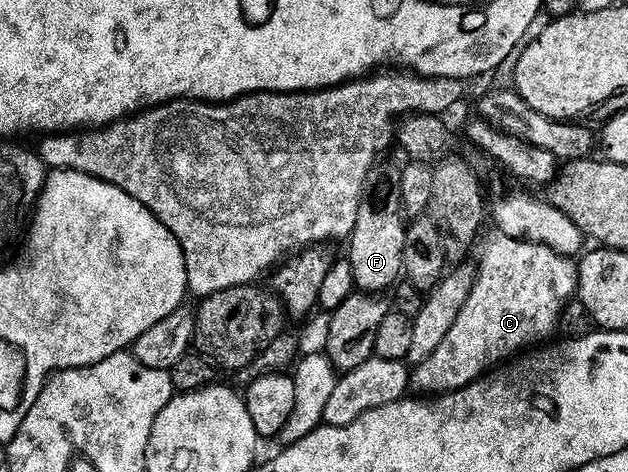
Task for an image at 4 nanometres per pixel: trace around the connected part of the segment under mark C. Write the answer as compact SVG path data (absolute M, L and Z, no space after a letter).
M500 232L485 242L481 250L481 263L475 266L473 290L467 296L455 324L451 324L451 332L427 356L427 360L416 363L409 375L409 390L417 396L440 396L450 394L453 390L461 390L476 382L483 374L502 365L506 360L544 343L554 337L553 329L561 318L561 306L565 306L578 293L578 263L572 257L557 254L551 248L534 242L524 242Z

